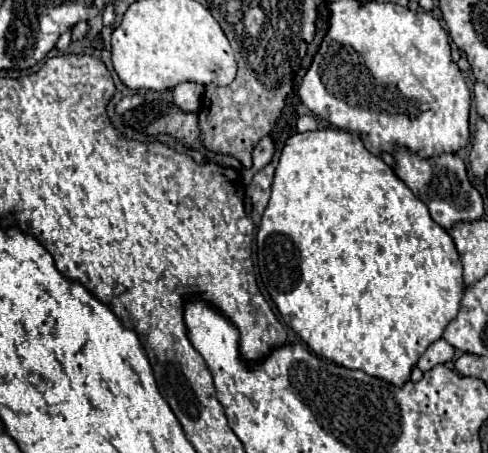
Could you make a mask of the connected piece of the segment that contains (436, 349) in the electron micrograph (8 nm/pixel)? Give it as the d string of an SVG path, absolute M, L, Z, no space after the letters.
M438 340L438 342L434 342L434 344L422 354L422 358L418 360L418 368L420 368L422 372L428 372L428 370L432 370L434 366L446 364L446 362L450 362L450 360L454 360L454 348L452 348L446 340Z

